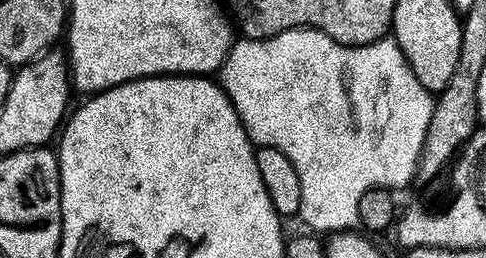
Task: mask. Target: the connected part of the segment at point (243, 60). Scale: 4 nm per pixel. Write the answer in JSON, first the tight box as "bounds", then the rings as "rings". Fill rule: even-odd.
{"bounds":[220,28,436,232],"rings":[[[305,28],[301,30],[285,30],[280,32],[276,36],[271,38],[247,38],[243,37],[242,42],[235,41],[231,45],[228,56],[224,60],[220,71],[220,85],[222,91],[230,97],[230,103],[236,108],[236,112],[240,116],[243,128],[246,129],[246,134],[251,140],[251,143],[255,147],[271,146],[276,148],[280,152],[284,152],[284,156],[288,156],[288,160],[292,160],[292,168],[296,168],[296,176],[300,176],[300,208],[298,209],[298,215],[304,220],[304,224],[308,224],[311,231],[318,232],[318,230],[330,230],[329,232],[346,232],[351,228],[358,226],[358,205],[360,204],[360,196],[364,196],[364,192],[368,192],[372,188],[377,186],[384,186],[387,188],[395,188],[394,186],[406,186],[411,181],[412,183],[416,178],[416,167],[418,165],[418,157],[422,154],[422,145],[424,144],[424,136],[428,132],[428,120],[432,120],[432,112],[434,111],[434,103],[436,101],[435,95],[431,91],[424,88],[424,84],[420,84],[420,80],[416,80],[416,76],[412,72],[412,68],[408,64],[408,60],[403,56],[402,50],[398,47],[397,42],[393,37],[387,36],[381,38],[378,42],[373,42],[367,46],[345,46],[340,44],[336,40],[332,40],[332,36],[328,36],[324,32],[319,30],[307,30]]]}

